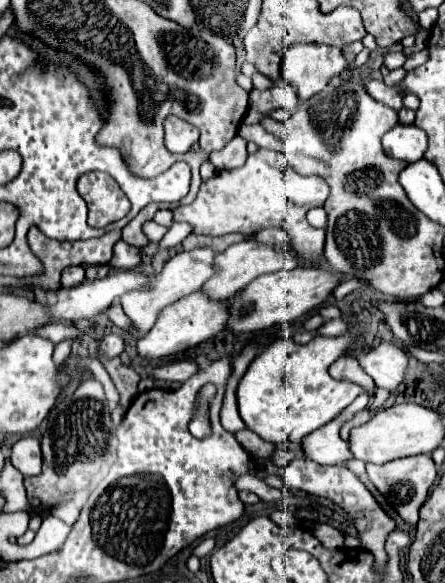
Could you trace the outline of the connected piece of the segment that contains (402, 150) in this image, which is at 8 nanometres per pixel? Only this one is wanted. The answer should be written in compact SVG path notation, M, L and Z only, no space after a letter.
M396 124L390 132L384 134L382 146L384 146L384 152L392 158L416 162L426 152L426 132L422 132L414 124L412 126Z

